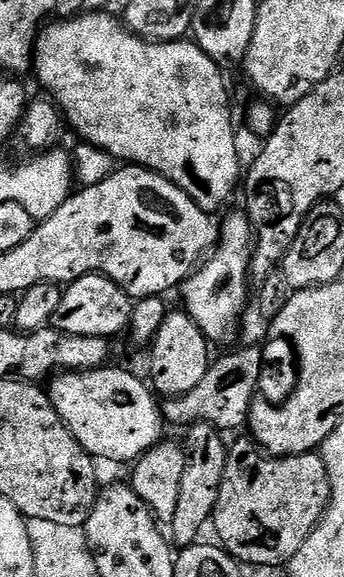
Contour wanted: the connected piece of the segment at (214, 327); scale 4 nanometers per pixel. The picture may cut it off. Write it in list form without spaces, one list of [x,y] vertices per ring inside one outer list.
[[[243,211],[231,212],[227,213],[229,216],[224,221],[219,221],[220,239],[216,247],[182,285],[183,307],[213,345],[237,343],[235,340],[240,332],[240,315],[243,314],[244,303],[248,300],[248,284],[250,285],[252,271],[252,221]]]

